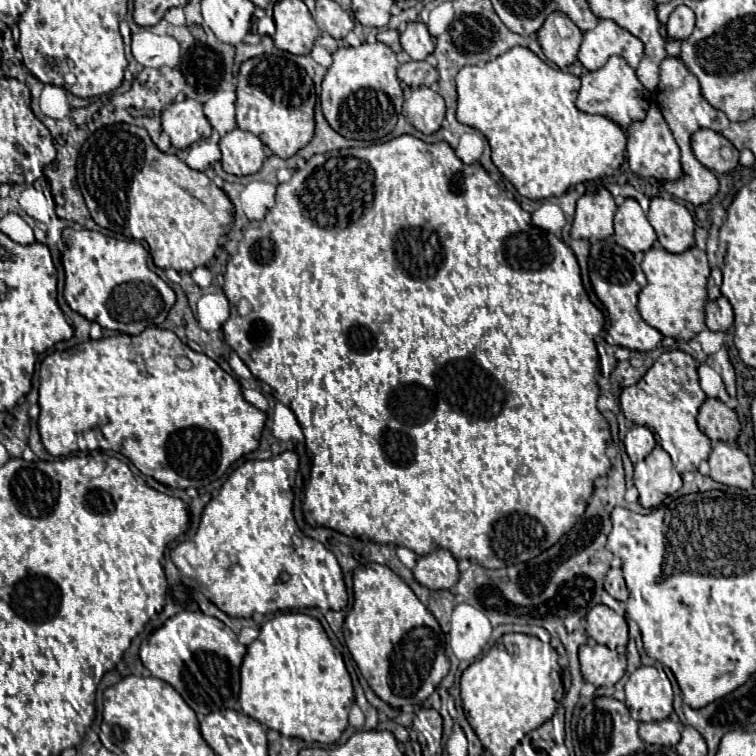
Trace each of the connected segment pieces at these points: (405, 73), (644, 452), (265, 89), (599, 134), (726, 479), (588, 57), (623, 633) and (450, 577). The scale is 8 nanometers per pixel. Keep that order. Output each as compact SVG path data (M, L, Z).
M410 60L398 68L398 80L408 86L432 86L438 80L438 70L424 60Z
M634 426L632 430L628 430L624 438L624 446L630 460L640 462L654 450L656 440L654 440L654 434L646 426Z
M262 54L242 62L236 84L236 124L256 134L282 160L294 156L312 140L314 130L314 82L304 68L284 56Z
M514 46L484 66L464 66L456 76L456 118L460 124L472 126L488 138L492 148L492 162L514 184L514 188L530 198L544 200L564 194L570 186L612 174L624 162L626 134L620 126L604 116L590 116L576 108L576 94L580 78L550 68L532 50Z
M716 442L710 452L710 478L736 488L752 488L754 484L754 472L750 458L744 450L740 450L734 444Z
M600 20L594 30L584 32L578 60L588 70L598 70L610 56L622 56L632 68L638 68L644 56L644 44L614 20Z
M604 604L594 606L586 616L586 632L598 644L608 646L610 650L624 652L628 642L628 624L624 616L616 614Z
M434 550L420 556L412 568L412 574L418 584L432 590L452 588L460 578L458 562L452 558L452 554L448 554L448 550Z

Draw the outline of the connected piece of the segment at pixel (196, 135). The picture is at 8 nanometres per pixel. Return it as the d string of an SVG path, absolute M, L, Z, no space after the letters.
M190 98L172 102L162 112L162 130L170 136L174 148L188 148L196 140L212 134L212 126L202 112L202 104Z

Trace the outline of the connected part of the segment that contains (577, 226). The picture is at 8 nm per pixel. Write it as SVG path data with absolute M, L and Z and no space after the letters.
M606 188L594 194L582 194L576 202L572 238L604 240L612 236L614 212L616 212L616 202L614 202L614 196Z

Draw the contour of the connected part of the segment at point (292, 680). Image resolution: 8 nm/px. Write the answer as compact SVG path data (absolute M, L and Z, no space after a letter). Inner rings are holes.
M288 612L288 614L278 614L274 616L272 620L268 620L266 624L262 624L260 628L260 636L248 646L248 652L244 656L244 662L240 667L240 693L239 702L244 714L256 718L260 724L272 728L272 730L278 730L282 736L292 736L292 738L302 738L304 742L322 742L322 744L332 744L340 738L340 734L344 732L344 728L348 726L348 712L350 712L350 706L354 704L354 690L352 690L352 680L350 680L350 674L344 666L344 660L338 656L338 652L334 650L328 634L324 632L322 624L316 620L316 618L310 618L306 614L300 614L300 612Z

